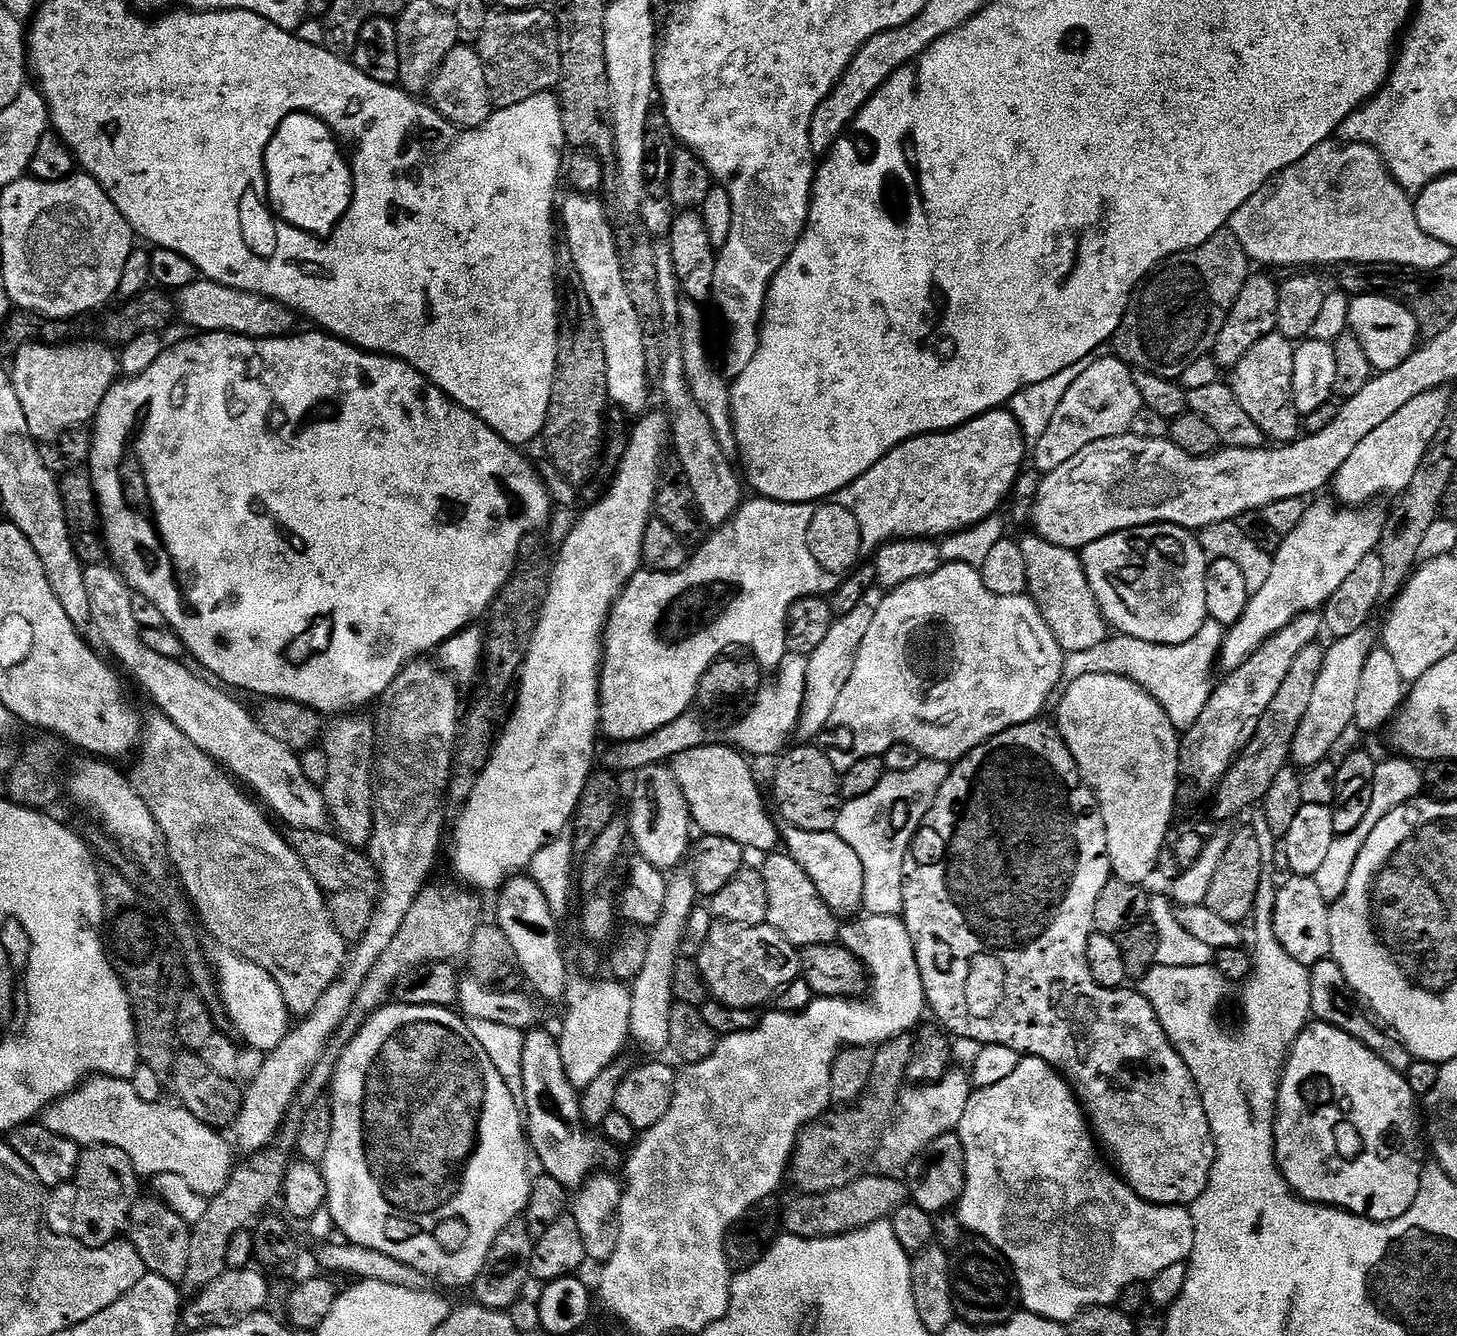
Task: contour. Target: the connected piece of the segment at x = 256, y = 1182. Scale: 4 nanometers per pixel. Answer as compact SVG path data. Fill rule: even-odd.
M269 1146L255 1153L253 1160L256 1161L253 1164L244 1164L241 1168L239 1165L229 1175L227 1186L217 1196L209 1199L206 1214L202 1214L202 1218L198 1218L198 1222L191 1225L190 1258L187 1259L186 1272L182 1281L185 1293L199 1292L201 1288L214 1282L214 1278L228 1271L226 1250L234 1234L247 1229L267 1209L264 1207L275 1196L277 1199L281 1195L284 1172L288 1169L290 1157L276 1147Z

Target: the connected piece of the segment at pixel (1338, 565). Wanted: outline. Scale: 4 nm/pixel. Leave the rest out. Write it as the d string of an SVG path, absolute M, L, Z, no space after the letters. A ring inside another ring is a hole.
M1308 504L1306 514L1302 522L1298 522L1296 529L1289 536L1280 541L1279 550L1272 557L1270 575L1267 577L1263 587L1249 597L1246 610L1242 618L1231 625L1224 635L1223 646L1220 648L1218 657L1219 667L1223 667L1225 673L1233 672L1250 656L1269 640L1278 630L1282 630L1303 612L1323 609L1329 598L1350 578L1350 573L1362 562L1366 554L1377 551L1380 547L1380 535L1384 529L1385 517L1379 516L1368 506L1337 506L1332 504Z

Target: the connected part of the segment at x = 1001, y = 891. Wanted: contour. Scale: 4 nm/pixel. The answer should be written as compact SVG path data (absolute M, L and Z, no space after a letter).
M1037 718L1025 724L1007 728L1002 734L998 734L994 738L982 742L982 746L978 746L970 754L966 754L951 765L946 782L942 782L942 790L938 790L938 794L934 798L934 802L930 806L926 818L920 824L920 829L917 830L916 836L912 839L908 849L908 854L904 862L904 911L902 913L902 919L906 930L910 934L910 938L914 942L914 954L918 962L918 970L922 974L922 986L924 987L924 998L927 1007L930 1009L931 1015L933 1012L937 1016L935 1019L938 1021L939 1027L947 1030L953 1037L961 1036L964 1040L973 1040L973 1045L976 1046L986 1044L1010 1046L1010 1050L1019 1052L1024 1056L1033 1056L1039 1060L1046 1061L1051 1068L1056 1069L1072 1085L1072 1091L1075 1092L1077 1100L1080 1101L1086 1113L1086 1119L1091 1131L1094 1133L1095 1139L1103 1145L1106 1152L1106 1147L1108 1147L1109 1153L1107 1152L1107 1155L1109 1157L1112 1155L1116 1159L1117 1165L1115 1164L1115 1167L1118 1169L1124 1183L1131 1186L1143 1200L1148 1200L1152 1204L1190 1206L1199 1198L1202 1190L1206 1190L1208 1179L1210 1178L1210 1170L1212 1169L1212 1161L1216 1159L1216 1145L1212 1139L1212 1131L1210 1130L1210 1122L1206 1118L1206 1110L1202 1106L1202 1096L1200 1095L1200 1091L1196 1089L1196 1080L1190 1074L1186 1062L1182 1062L1182 1058L1176 1053L1172 1043L1168 1041L1168 1035L1162 1030L1162 1022L1158 1022L1158 1014L1154 1014L1154 1006L1150 1001L1140 995L1139 991L1132 989L1131 992L1131 987L1128 986L1122 988L1103 988L1102 986L1098 986L1098 982L1094 982L1094 978L1090 974L1090 966L1086 962L1086 946L1094 931L1094 906L1098 902L1098 894L1102 894L1102 886L1106 886L1106 882L1110 879L1113 879L1113 875L1112 867L1110 866L1110 854L1106 846L1106 826L1100 813L1100 803L1096 801L1096 794L1085 784L1084 779L1080 777L1080 771L1076 768L1074 758L1062 738L1060 729L1056 727L1055 723L1048 721L1047 724L1044 718Z

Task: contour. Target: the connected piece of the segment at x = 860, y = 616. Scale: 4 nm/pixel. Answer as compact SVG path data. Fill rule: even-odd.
M873 586L869 588L867 594L862 598L862 602L858 602L858 606L854 606L854 610L850 610L850 614L833 619L832 625L830 626L830 634L826 634L826 639L823 640L822 646L818 646L818 650L814 650L814 654L808 657L808 665L806 666L806 698L804 699L804 705L800 711L800 722L798 725L798 736L801 736L801 741L812 742L816 735L819 734L823 728L827 729L832 722L832 715L834 714L834 705L838 702L838 694L842 694L842 689L846 686L846 682L850 682L850 673L854 671L854 662L858 658L858 650L862 646L862 638L866 638L866 630L870 630L870 622L874 622L874 614L878 614L878 606L882 606L884 601L885 593L881 591L879 587Z

